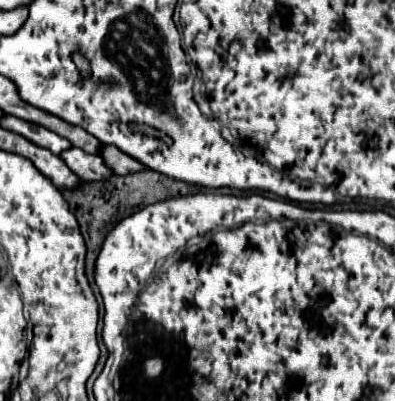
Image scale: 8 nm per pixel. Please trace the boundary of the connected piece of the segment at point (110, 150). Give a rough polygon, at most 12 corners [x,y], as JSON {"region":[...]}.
{"region":[[101,145],[105,165],[117,175],[145,167],[115,145]]}

